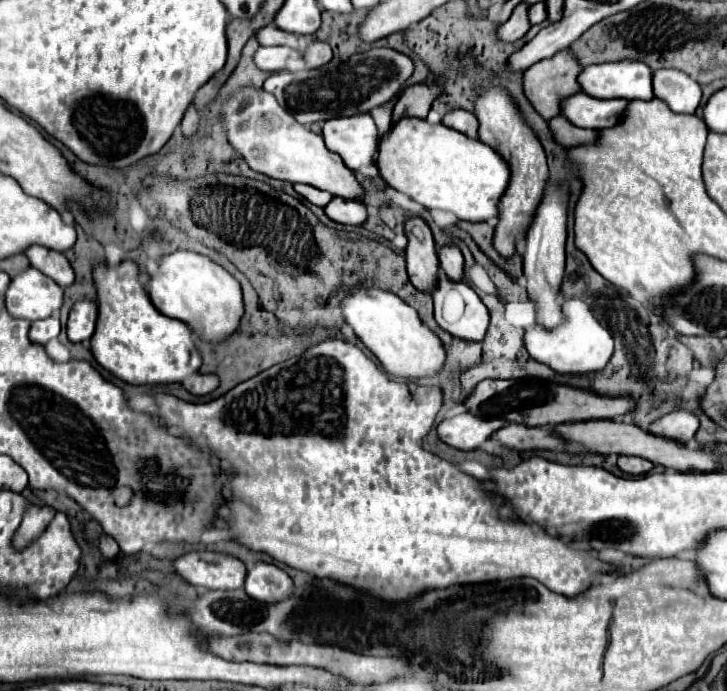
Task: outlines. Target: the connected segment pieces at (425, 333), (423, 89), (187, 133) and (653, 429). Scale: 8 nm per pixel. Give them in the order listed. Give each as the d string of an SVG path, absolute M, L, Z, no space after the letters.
M375 288L353 290L353 294L343 302L343 314L365 348L375 354L383 370L391 376L407 380L427 378L439 374L441 366L445 364L445 346L441 338L419 320L415 308L391 292Z
M425 80L421 84L413 84L403 90L399 96L395 110L393 110L393 122L397 122L401 116L415 116L415 118L427 118L427 112L433 104L433 98L441 94L433 82Z
M189 106L185 116L183 116L183 122L181 122L181 132L185 138L191 138L199 128L199 114L195 110L195 106Z
M671 412L667 414L665 418L659 418L655 420L651 426L649 426L649 432L651 434L657 434L657 436L665 436L665 438L673 438L673 442L689 442L695 432L699 428L699 420L691 414L691 412Z

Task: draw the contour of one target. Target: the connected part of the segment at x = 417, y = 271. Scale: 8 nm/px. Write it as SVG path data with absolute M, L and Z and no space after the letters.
M411 218L405 224L405 234L409 240L405 250L409 280L417 290L431 294L439 280L439 260L431 230L421 218Z

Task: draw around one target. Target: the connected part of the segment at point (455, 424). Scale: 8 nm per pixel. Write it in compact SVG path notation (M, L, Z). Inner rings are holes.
M463 412L451 420L443 420L437 426L437 436L441 442L457 450L475 450L505 424L505 420L481 420L473 414Z

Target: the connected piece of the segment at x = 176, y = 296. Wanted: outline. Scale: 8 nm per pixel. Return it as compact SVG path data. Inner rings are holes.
M173 252L159 260L159 274L147 282L153 306L171 318L185 322L191 330L201 330L205 342L221 342L237 332L243 318L243 294L239 282L219 264L195 252Z

